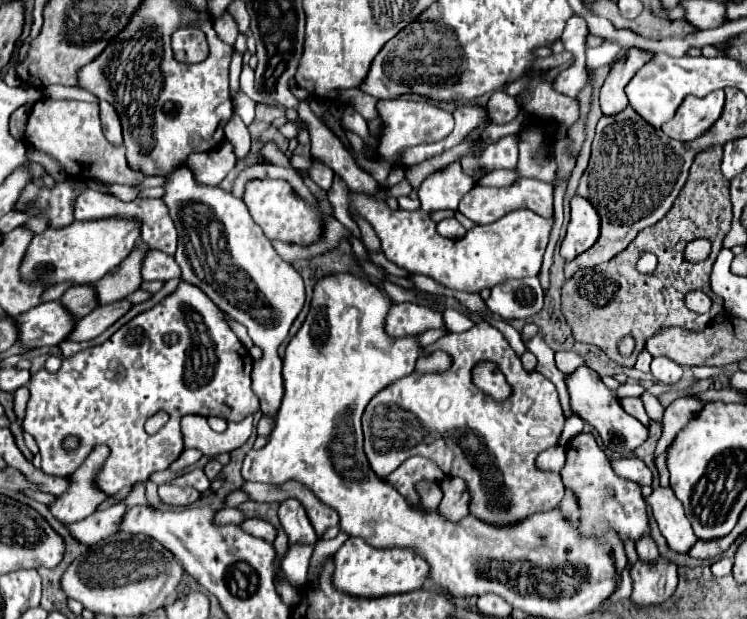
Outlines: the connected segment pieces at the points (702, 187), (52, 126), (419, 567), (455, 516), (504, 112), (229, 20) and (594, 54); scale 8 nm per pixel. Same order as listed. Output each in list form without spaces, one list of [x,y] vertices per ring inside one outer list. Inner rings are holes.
[[[713,145],[701,151],[691,167],[689,179],[675,199],[671,211],[655,225],[643,229],[635,243],[629,243],[615,259],[601,263],[593,269],[577,271],[563,285],[563,315],[573,331],[573,337],[581,343],[597,345],[607,353],[609,359],[623,367],[633,367],[645,341],[655,335],[661,327],[677,325],[691,331],[701,331],[707,323],[723,311],[723,299],[715,297],[711,291],[709,275],[717,253],[723,247],[723,239],[731,229],[731,201],[729,201],[729,181],[721,173],[723,147]],[[693,239],[709,239],[711,253],[705,261],[689,263],[685,259],[685,245]],[[643,253],[655,253],[659,263],[653,273],[639,273],[637,261]],[[689,291],[705,291],[713,299],[713,307],[707,315],[697,315],[685,307],[685,295]],[[625,335],[635,339],[635,351],[631,357],[621,357],[617,351],[617,341]]]
[[[39,99],[29,113],[29,123],[25,131],[25,139],[31,147],[49,153],[59,159],[65,171],[77,179],[103,179],[107,183],[125,183],[137,185],[145,179],[127,167],[125,147],[111,147],[107,143],[101,123],[99,123],[99,105],[83,103],[83,101],[55,101],[55,99]]]
[[[351,537],[337,553],[335,553],[335,575],[333,583],[339,591],[357,597],[383,597],[395,593],[409,593],[421,589],[429,577],[427,561],[413,549],[393,547],[393,549],[377,549],[365,543],[361,537]]]
[[[445,477],[443,479],[443,501],[437,507],[439,513],[443,513],[445,519],[451,519],[457,523],[469,513],[471,495],[467,491],[467,485],[461,477]]]
[[[502,90],[494,92],[488,101],[489,116],[492,123],[503,125],[511,122],[517,117],[521,108],[518,107],[516,99]]]
[[[223,13],[221,17],[215,19],[215,31],[219,35],[219,39],[223,39],[225,43],[233,46],[235,39],[237,39],[237,23],[233,21],[233,17],[229,13]]]
[[[605,40],[596,48],[586,49],[586,64],[591,68],[599,68],[611,64],[623,53],[623,46],[619,43]]]

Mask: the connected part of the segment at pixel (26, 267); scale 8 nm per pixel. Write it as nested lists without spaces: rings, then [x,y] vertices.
[[[105,217],[95,221],[73,221],[71,225],[59,229],[47,229],[45,233],[33,237],[21,263],[21,275],[27,281],[53,285],[61,281],[75,281],[77,285],[95,283],[131,253],[139,239],[139,227],[137,219]]]

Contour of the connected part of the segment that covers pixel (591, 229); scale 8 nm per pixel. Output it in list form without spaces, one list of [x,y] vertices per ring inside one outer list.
[[[575,195],[571,199],[571,221],[567,229],[567,237],[561,243],[561,255],[571,261],[587,247],[595,245],[601,231],[601,217],[595,207],[585,199]]]

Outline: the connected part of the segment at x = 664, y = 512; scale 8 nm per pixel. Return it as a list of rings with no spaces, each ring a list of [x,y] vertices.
[[[657,487],[645,501],[653,509],[653,517],[669,547],[677,553],[689,553],[697,537],[691,529],[689,519],[683,513],[683,505],[675,499],[671,487]]]

